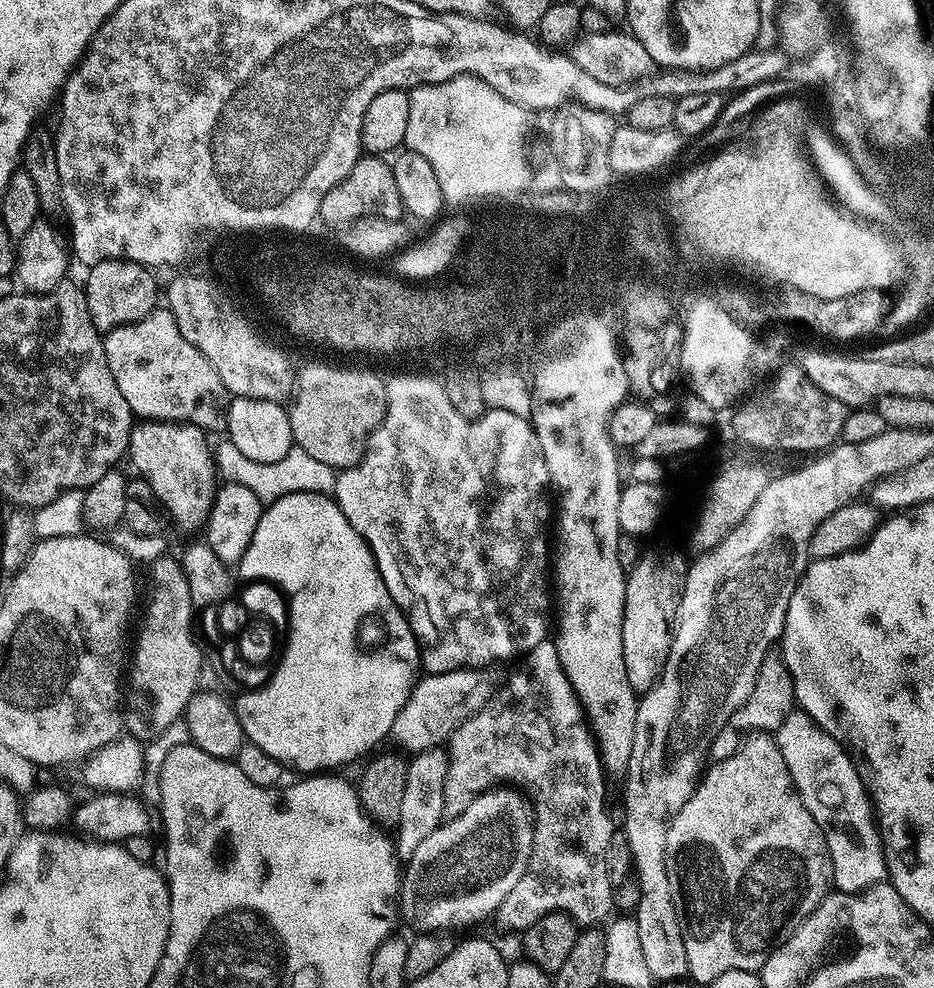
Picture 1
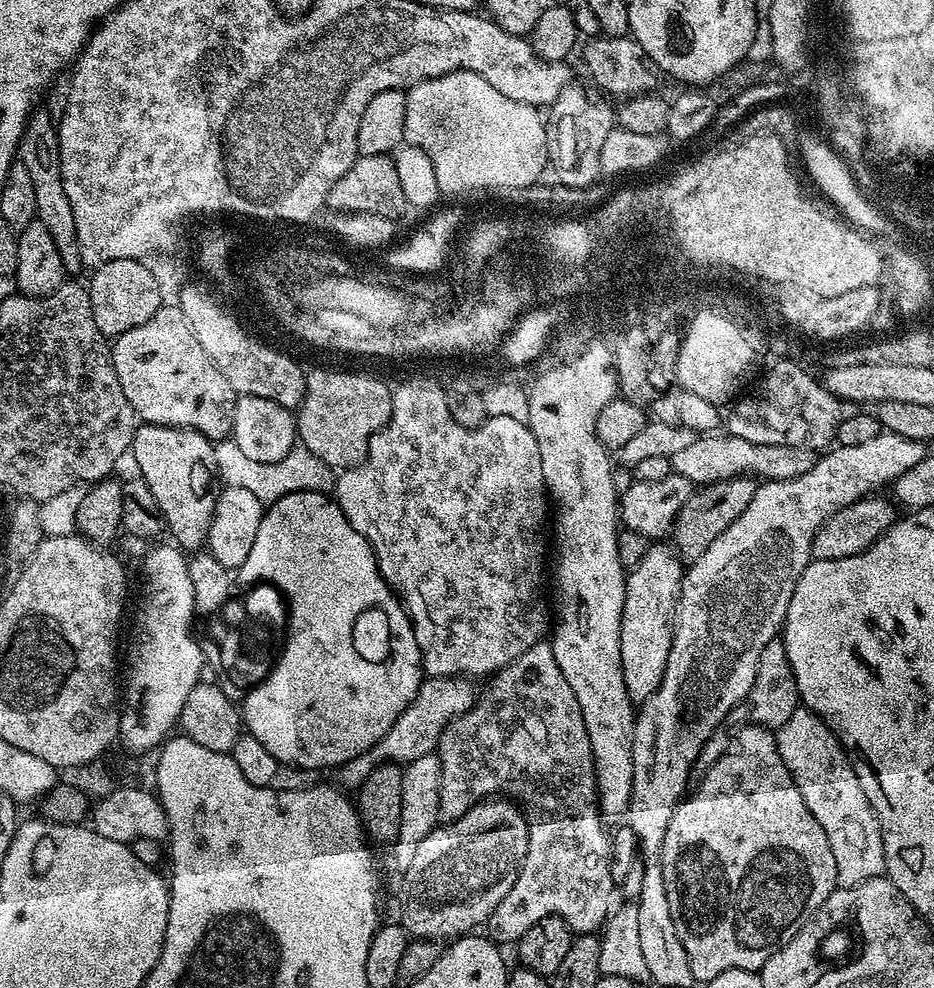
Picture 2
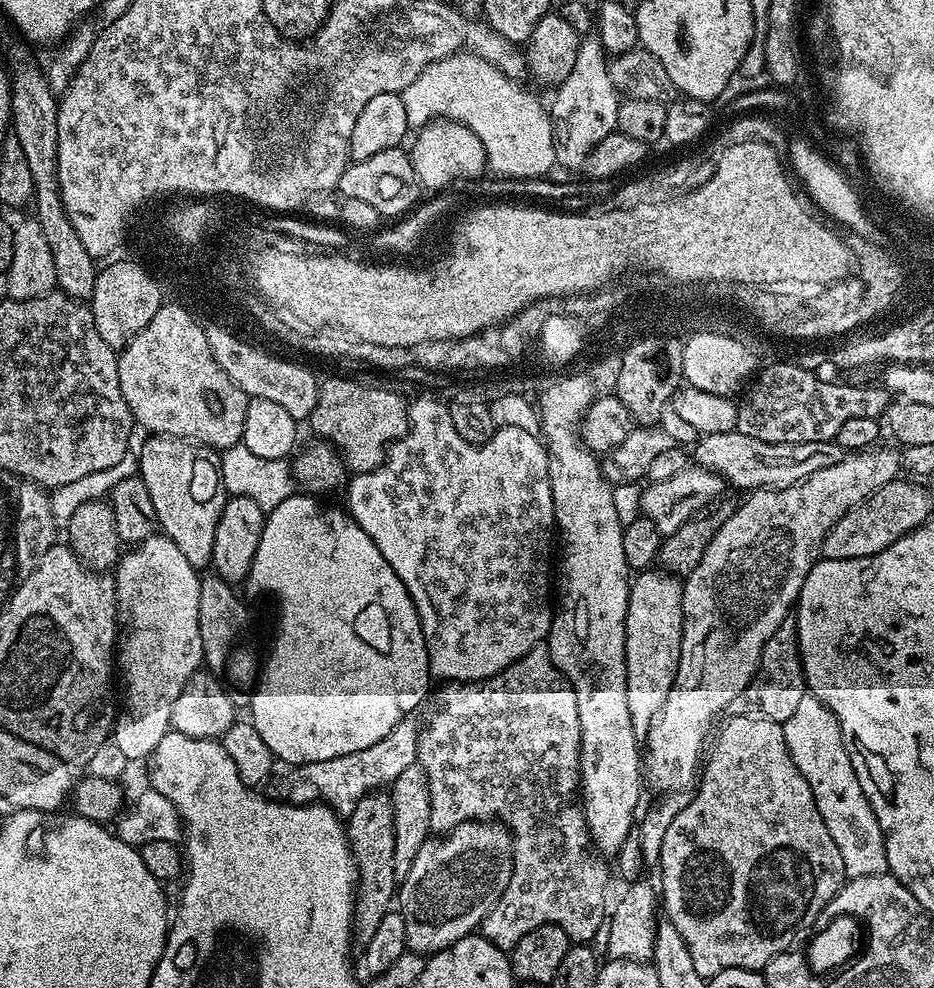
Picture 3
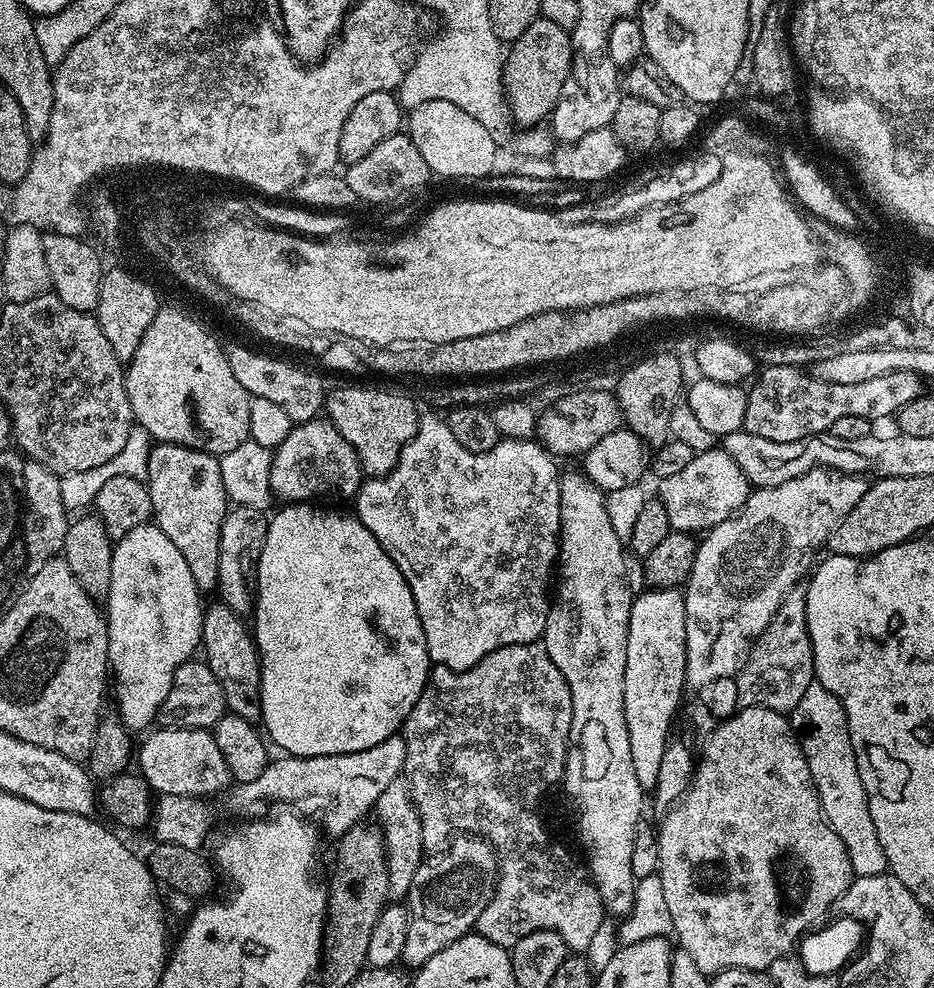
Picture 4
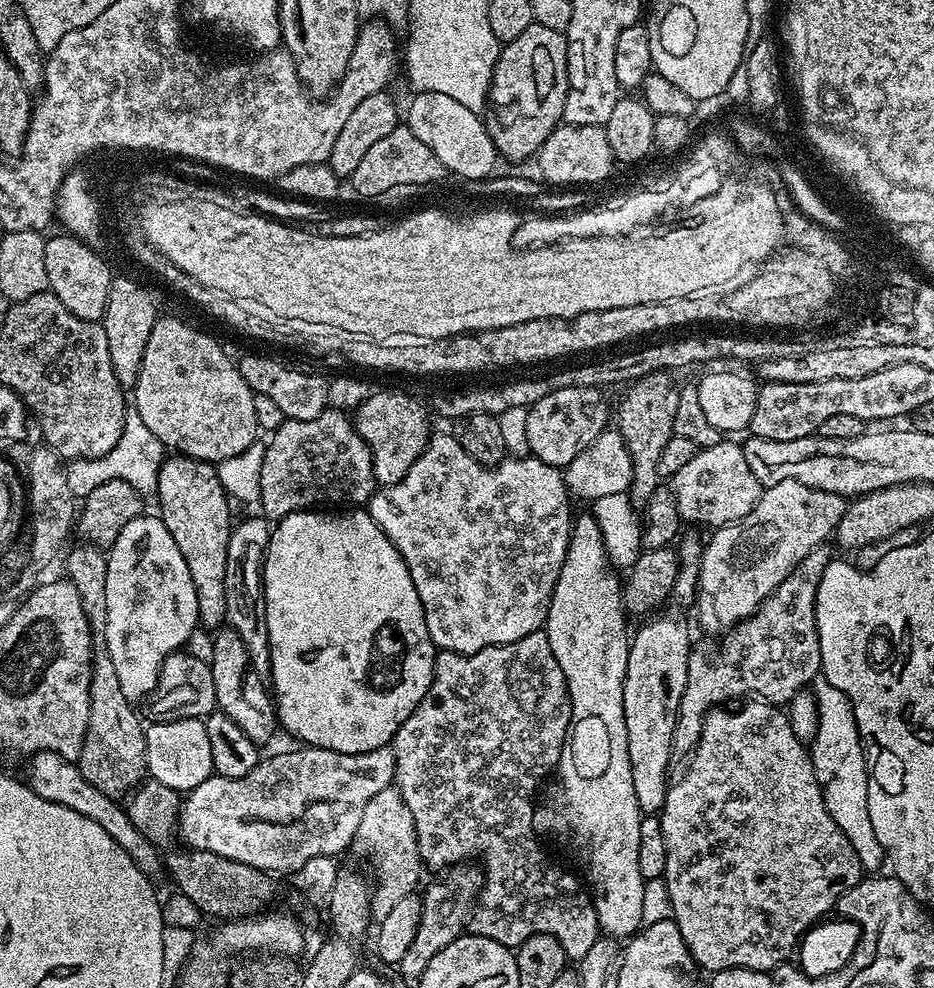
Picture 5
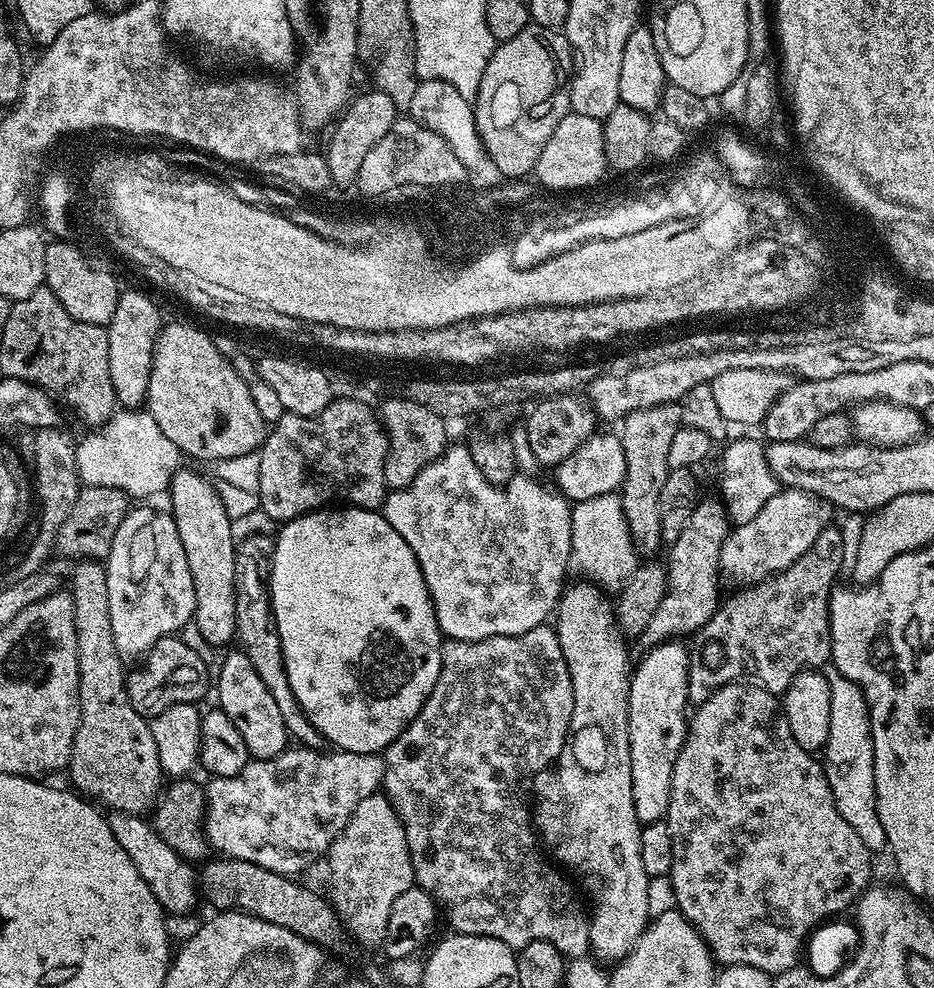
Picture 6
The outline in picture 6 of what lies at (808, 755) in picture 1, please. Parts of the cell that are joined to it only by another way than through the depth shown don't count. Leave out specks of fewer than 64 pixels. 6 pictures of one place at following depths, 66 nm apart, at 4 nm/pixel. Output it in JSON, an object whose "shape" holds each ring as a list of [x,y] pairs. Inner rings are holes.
{"shape":[[[839,674],[828,676],[830,690],[829,737],[822,749],[822,763],[838,814],[850,822],[854,834],[862,838],[868,851],[885,851],[886,830],[876,813],[876,787],[874,786],[874,746],[870,730],[868,703],[862,690],[850,678]]]}

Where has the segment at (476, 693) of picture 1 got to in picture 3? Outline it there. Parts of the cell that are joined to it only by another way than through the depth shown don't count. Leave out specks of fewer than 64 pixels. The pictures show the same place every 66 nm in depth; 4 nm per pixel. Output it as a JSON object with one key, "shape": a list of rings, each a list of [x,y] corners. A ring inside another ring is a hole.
{"shape":[[[409,718],[398,722],[382,742],[366,746],[366,750],[354,750],[354,754],[342,754],[342,758],[326,758],[326,762],[299,765],[295,769],[296,785],[292,788],[291,799],[296,802],[323,801],[341,817],[348,817],[363,796],[387,789],[402,770],[416,764],[421,725],[414,721]]]}

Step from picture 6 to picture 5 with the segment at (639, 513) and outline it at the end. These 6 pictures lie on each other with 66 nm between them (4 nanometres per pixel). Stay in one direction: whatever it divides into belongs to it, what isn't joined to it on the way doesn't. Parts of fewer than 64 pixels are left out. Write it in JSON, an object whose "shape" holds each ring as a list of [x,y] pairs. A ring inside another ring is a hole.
{"shape":[[[667,371],[652,372],[649,376],[627,385],[624,401],[614,408],[614,424],[630,450],[632,463],[632,503],[644,506],[662,477],[657,473],[662,450],[674,435],[674,410],[678,410],[678,388],[672,385]]]}

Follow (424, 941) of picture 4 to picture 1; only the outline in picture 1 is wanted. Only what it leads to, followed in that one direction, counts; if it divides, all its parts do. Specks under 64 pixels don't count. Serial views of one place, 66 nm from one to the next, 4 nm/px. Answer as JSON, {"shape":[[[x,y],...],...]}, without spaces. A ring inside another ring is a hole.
{"shape":[[[497,786],[478,794],[462,814],[445,819],[430,838],[418,845],[418,850],[407,857],[400,881],[398,910],[402,920],[420,934],[435,934],[456,928],[468,928],[499,910],[500,903],[518,885],[528,869],[532,844],[534,811],[529,797],[516,786]]]}

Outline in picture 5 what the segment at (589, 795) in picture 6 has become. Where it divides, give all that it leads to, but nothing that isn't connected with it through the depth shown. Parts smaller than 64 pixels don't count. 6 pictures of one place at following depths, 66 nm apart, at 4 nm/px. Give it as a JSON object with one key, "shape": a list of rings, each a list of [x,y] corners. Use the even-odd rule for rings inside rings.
{"shape":[[[590,514],[577,515],[572,521],[572,535],[568,538],[566,558],[554,586],[546,621],[550,648],[558,666],[562,666],[562,674],[568,679],[572,721],[560,751],[560,763],[554,769],[556,781],[545,790],[544,797],[539,797],[532,812],[532,826],[538,837],[561,844],[580,867],[579,875],[596,908],[599,931],[608,938],[631,938],[644,924],[642,898],[645,881],[638,870],[642,813],[638,800],[634,798],[634,776],[630,770],[630,750],[624,717],[624,679],[630,643],[629,617],[624,611],[622,580],[615,574],[617,575],[606,554],[602,530],[598,530],[598,522]]]}

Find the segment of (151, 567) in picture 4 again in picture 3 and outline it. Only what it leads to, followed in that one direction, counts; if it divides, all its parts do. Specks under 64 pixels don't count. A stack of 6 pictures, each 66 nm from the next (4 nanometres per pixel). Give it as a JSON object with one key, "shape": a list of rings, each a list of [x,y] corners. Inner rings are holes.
{"shape":[[[163,534],[148,536],[145,540],[141,540],[139,544],[129,547],[127,551],[120,557],[119,564],[114,569],[114,579],[116,581],[116,614],[118,617],[118,672],[124,675],[124,700],[128,703],[128,709],[121,711],[116,717],[114,731],[110,737],[111,743],[116,743],[116,748],[128,760],[147,761],[152,755],[154,746],[158,746],[158,742],[162,742],[162,738],[170,731],[172,723],[170,722],[170,714],[174,702],[178,702],[178,694],[182,694],[182,690],[186,686],[186,682],[190,682],[190,678],[201,671],[204,664],[204,651],[202,650],[202,634],[198,630],[198,590],[200,589],[201,573],[194,566],[190,566],[190,562],[186,562],[182,550],[178,550],[178,546],[174,546],[174,542],[170,537]]]}

